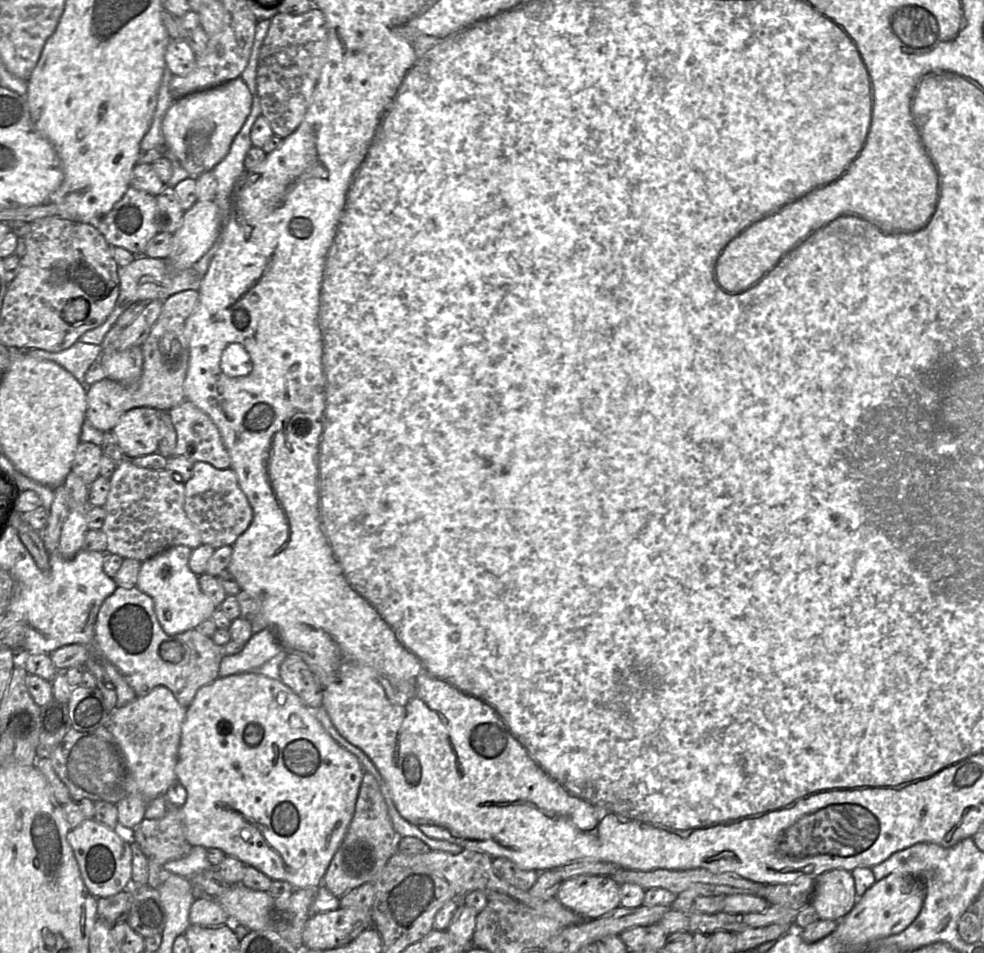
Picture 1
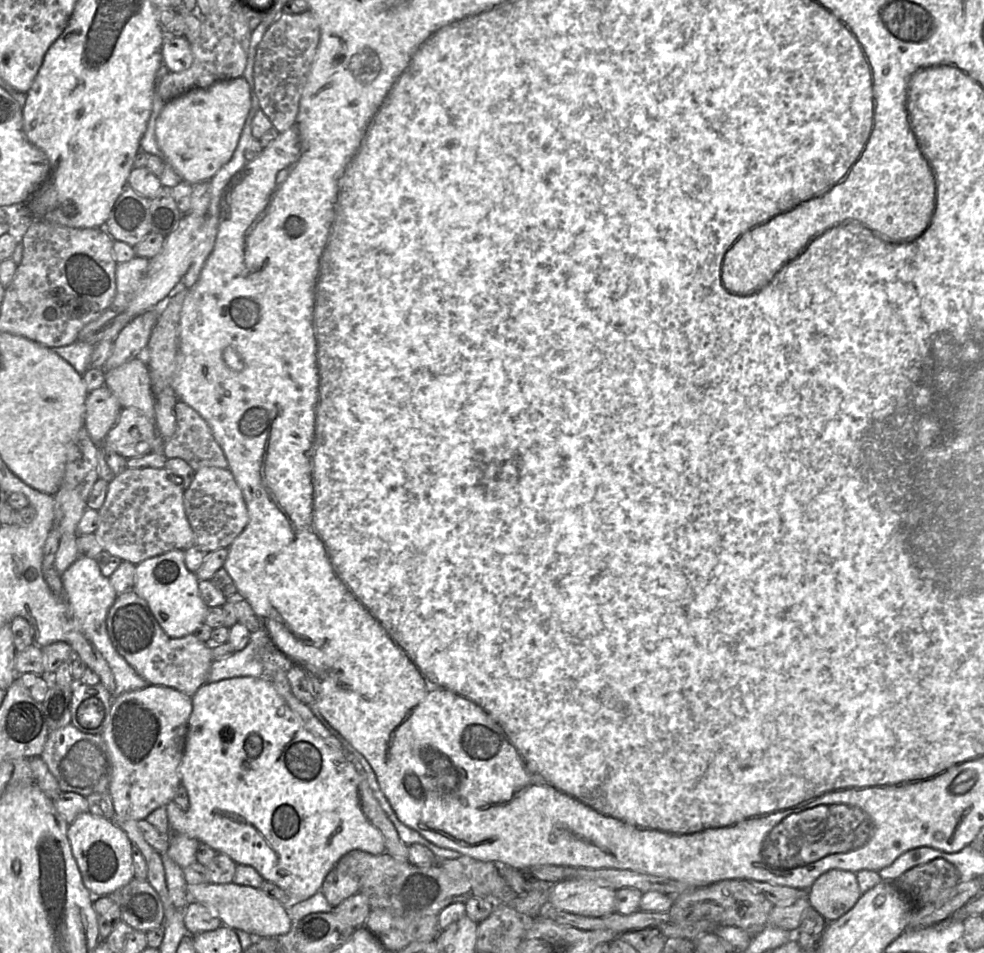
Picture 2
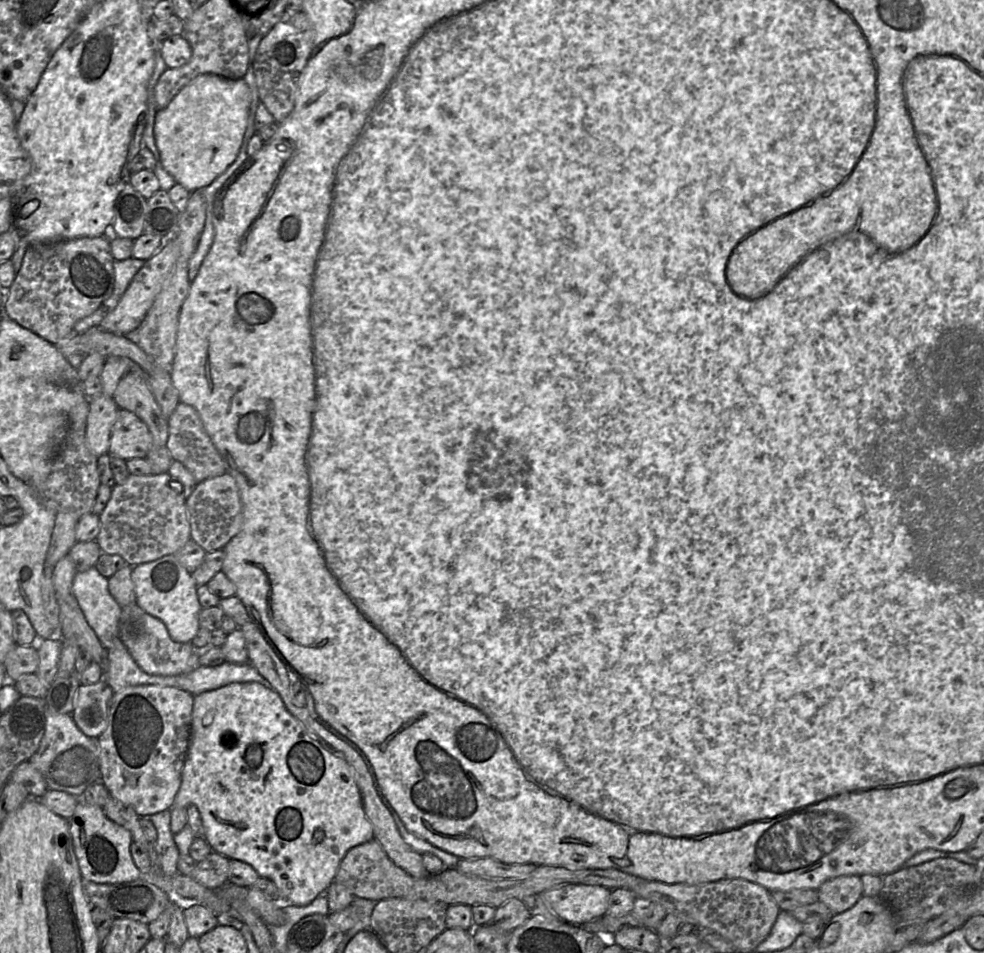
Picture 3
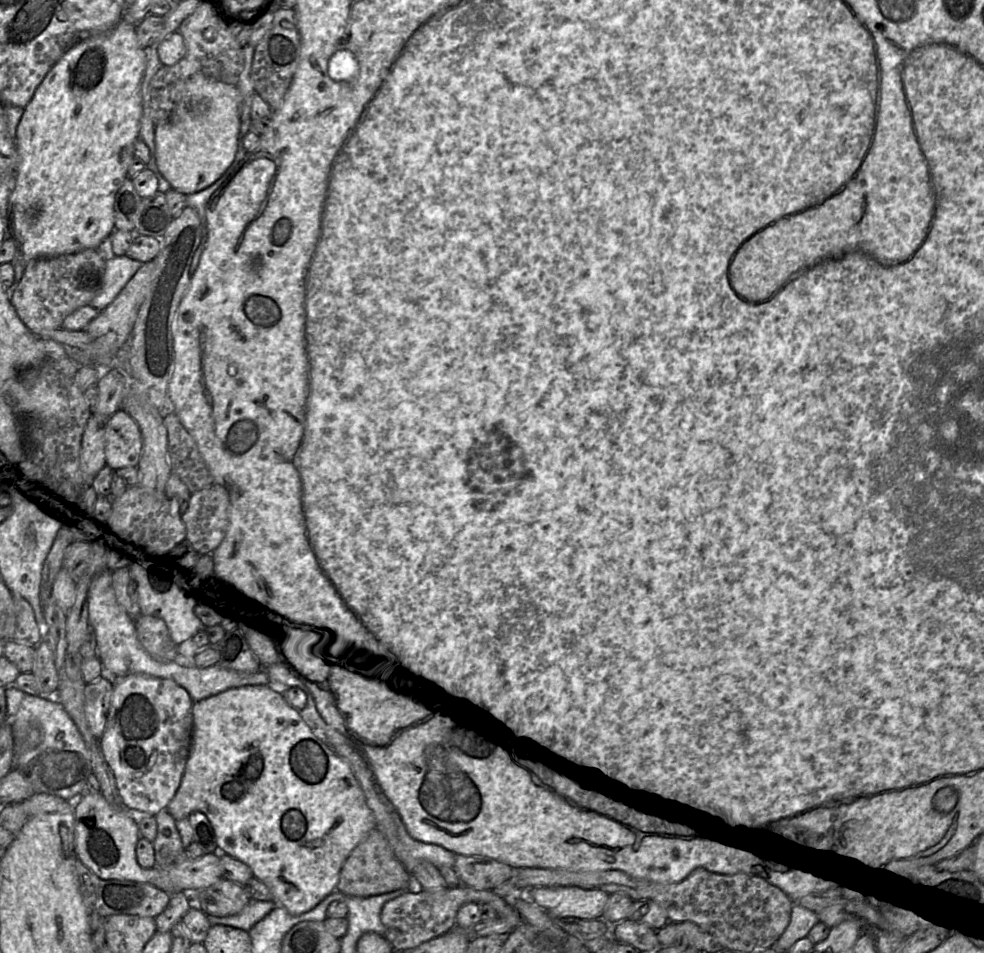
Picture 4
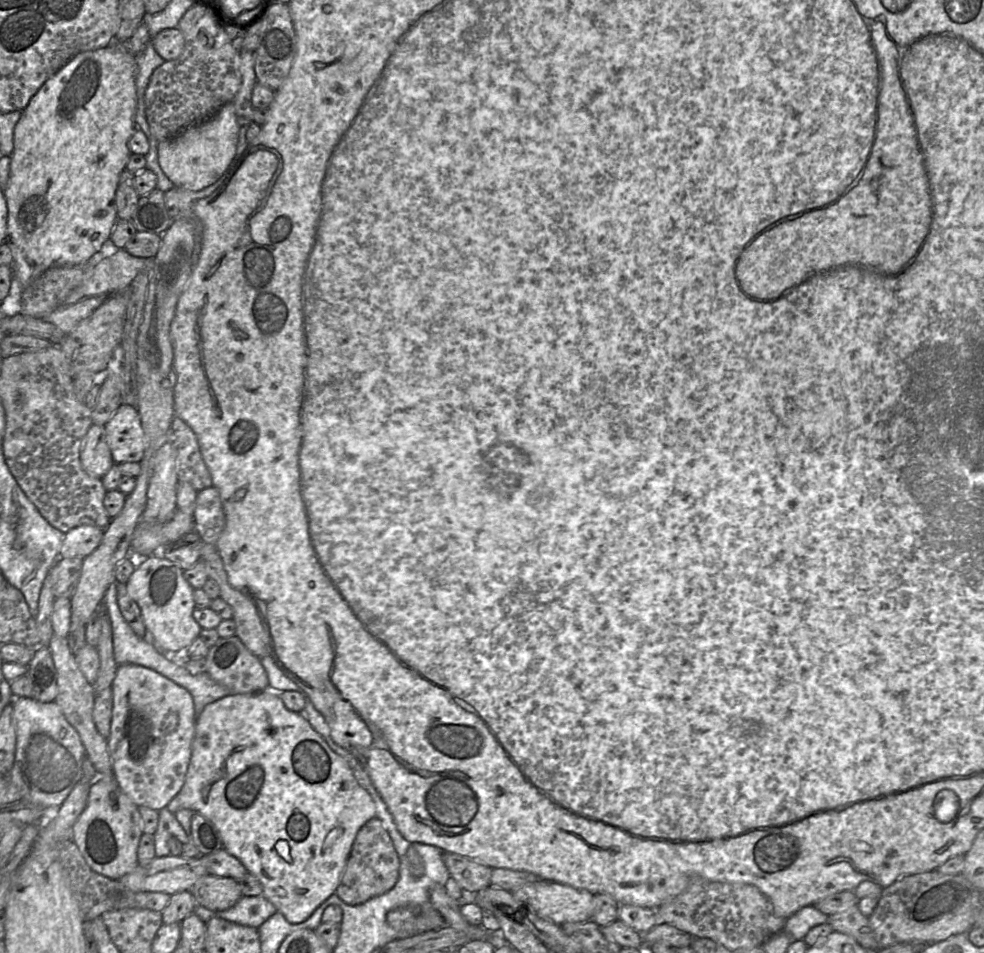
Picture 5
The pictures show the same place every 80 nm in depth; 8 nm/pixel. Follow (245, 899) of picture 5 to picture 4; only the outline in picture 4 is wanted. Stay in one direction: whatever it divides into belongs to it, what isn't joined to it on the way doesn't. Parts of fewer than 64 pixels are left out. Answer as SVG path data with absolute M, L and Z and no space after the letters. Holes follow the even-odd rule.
M250 899L248 904L236 915L225 917L207 916L211 925L225 925L249 931L257 922L268 915L276 905L272 900Z

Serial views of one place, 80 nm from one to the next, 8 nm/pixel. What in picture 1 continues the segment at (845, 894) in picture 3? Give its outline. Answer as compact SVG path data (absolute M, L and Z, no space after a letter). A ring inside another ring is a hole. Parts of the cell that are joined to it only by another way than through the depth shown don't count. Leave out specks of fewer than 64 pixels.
M829 870L816 878L812 905L822 920L839 921L848 914L858 900L852 872Z

